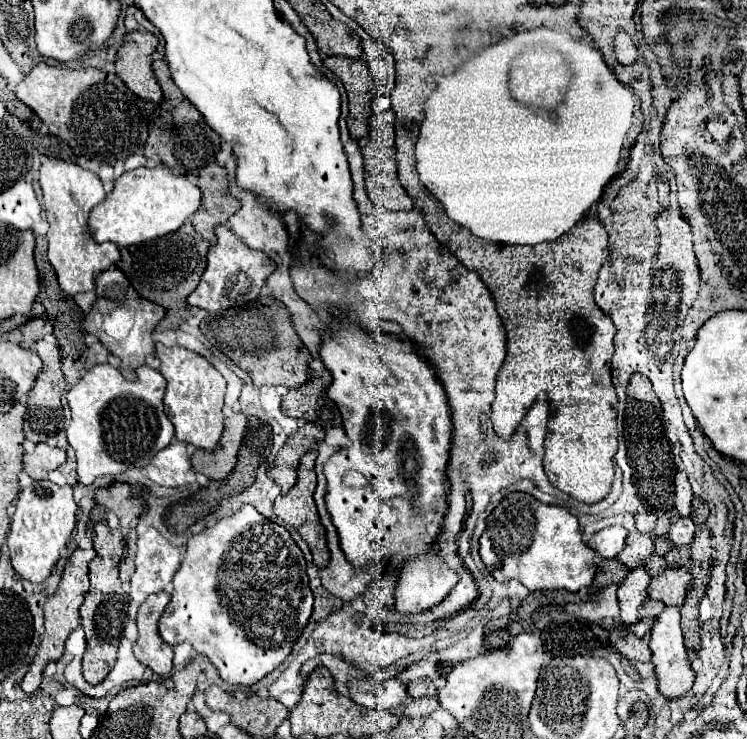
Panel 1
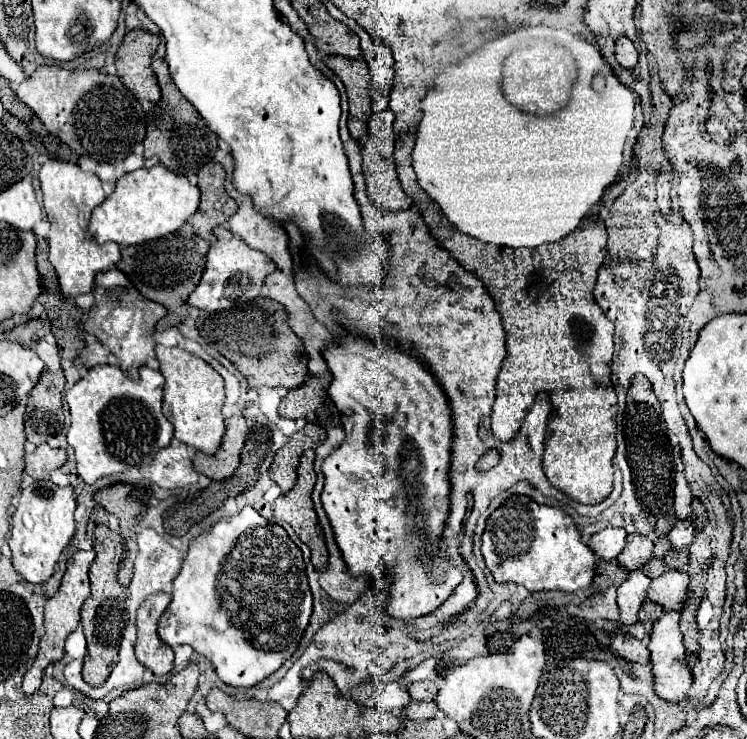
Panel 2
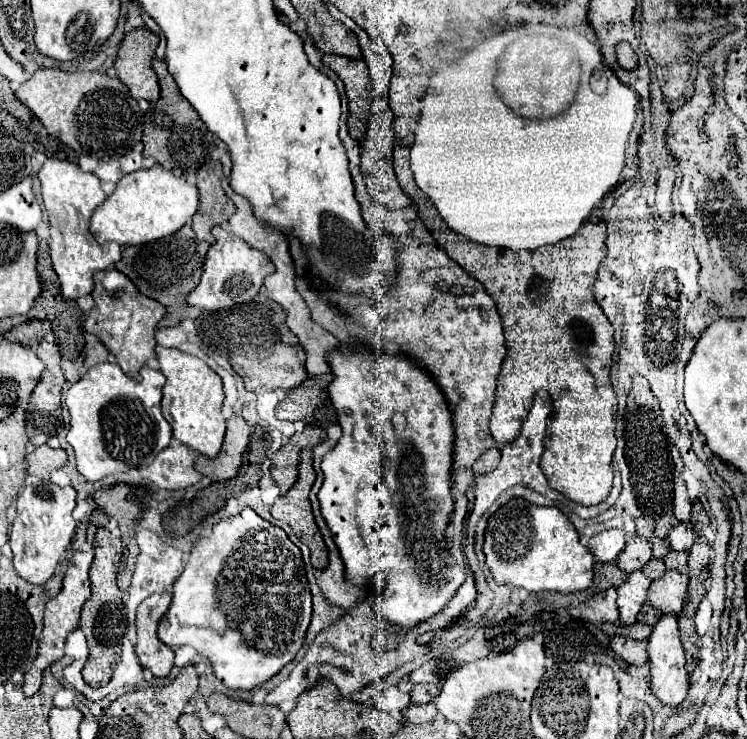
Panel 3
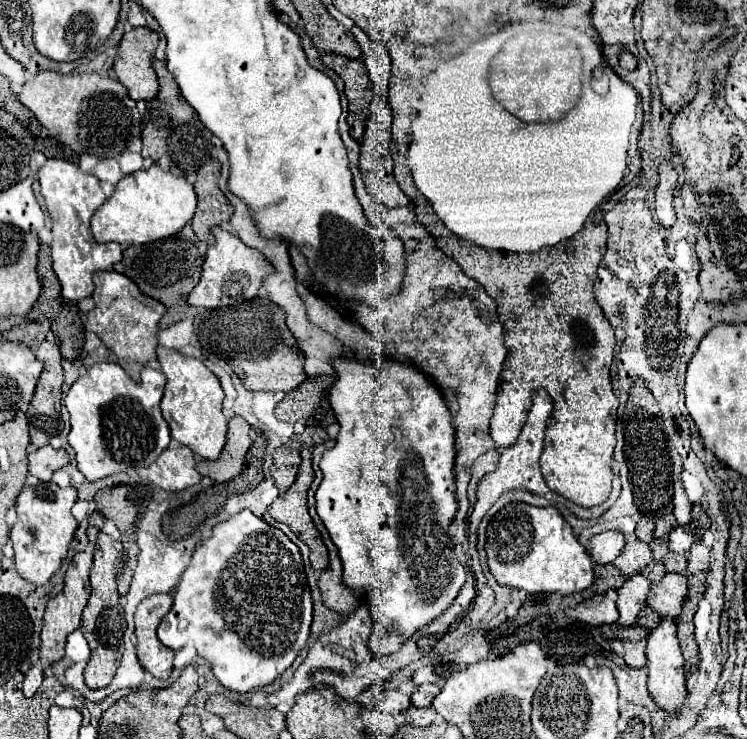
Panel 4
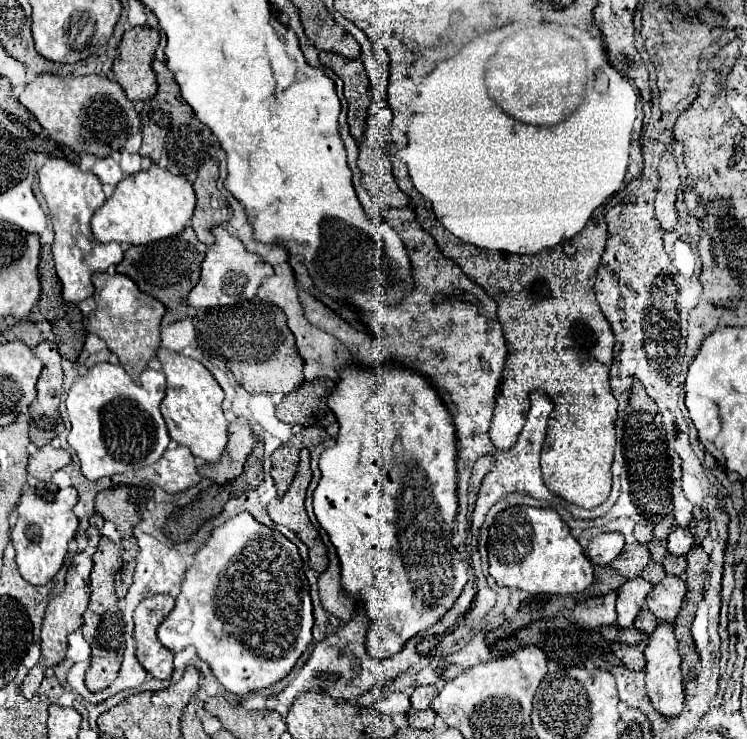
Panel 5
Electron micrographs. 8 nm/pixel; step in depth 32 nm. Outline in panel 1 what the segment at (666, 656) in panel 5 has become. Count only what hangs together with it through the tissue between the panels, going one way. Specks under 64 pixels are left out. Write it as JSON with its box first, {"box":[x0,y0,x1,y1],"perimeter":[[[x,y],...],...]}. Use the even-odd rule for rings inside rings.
{"box":[650,608,694,698],"perimeter":[[[664,608],[664,612],[654,620],[652,626],[652,638],[650,638],[650,650],[652,650],[652,664],[654,672],[658,678],[658,690],[666,698],[680,698],[684,696],[692,684],[694,684],[694,672],[690,668],[688,656],[686,656],[686,646],[680,630],[680,612],[678,608]]]}

